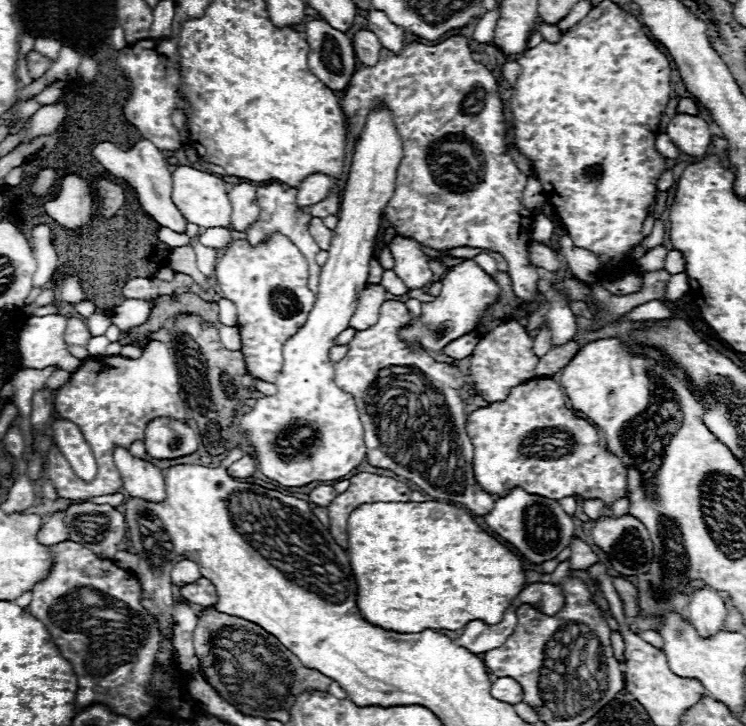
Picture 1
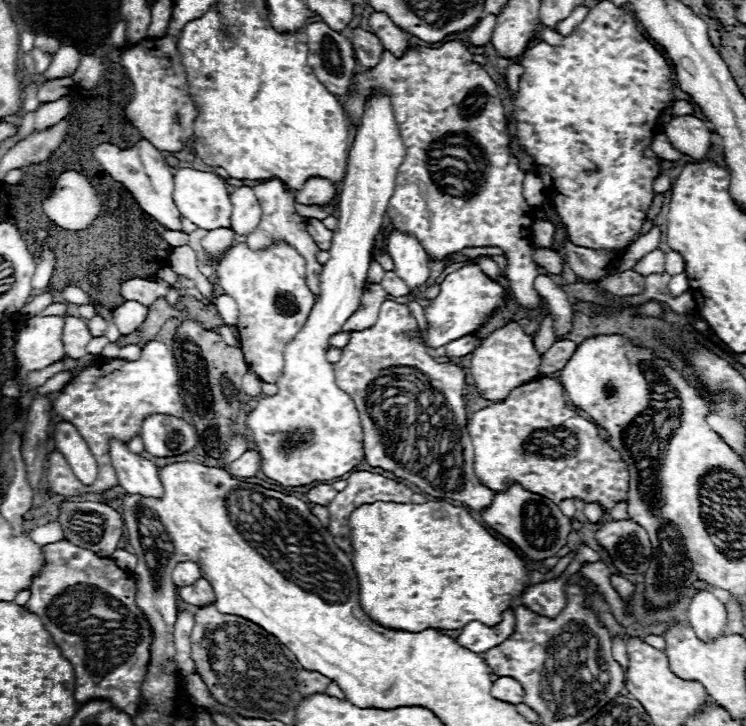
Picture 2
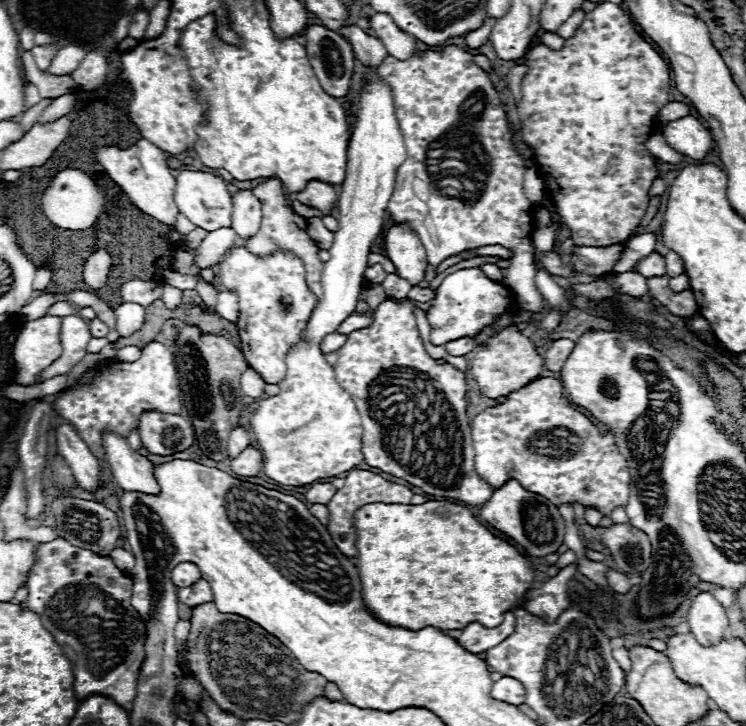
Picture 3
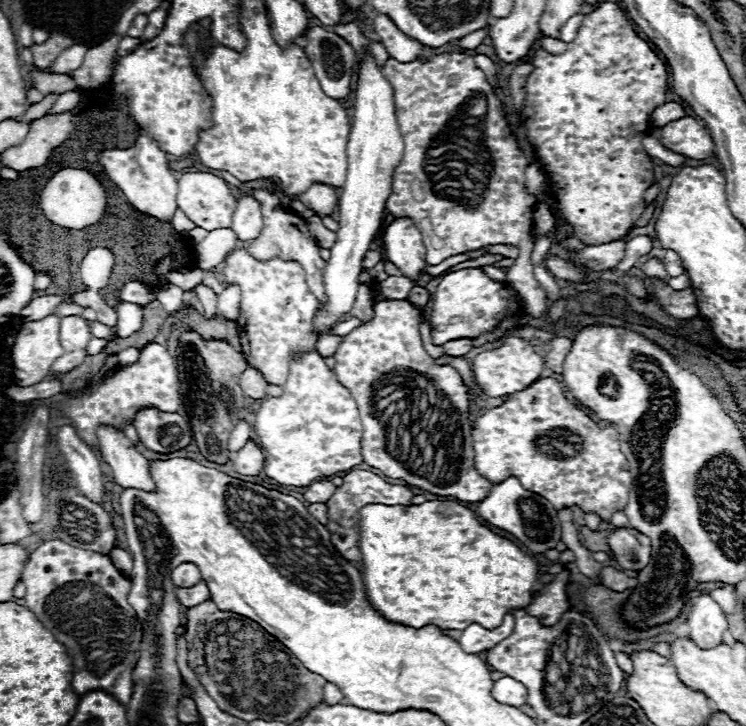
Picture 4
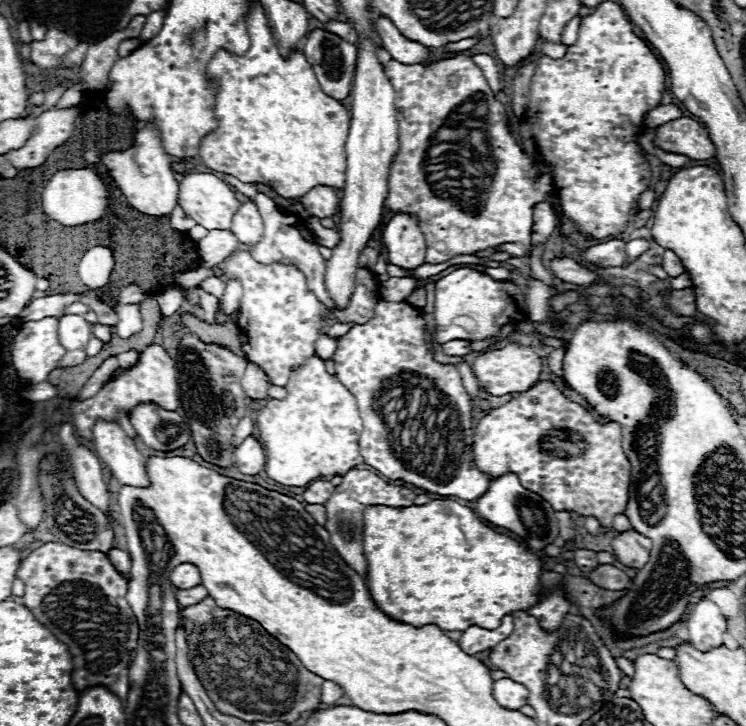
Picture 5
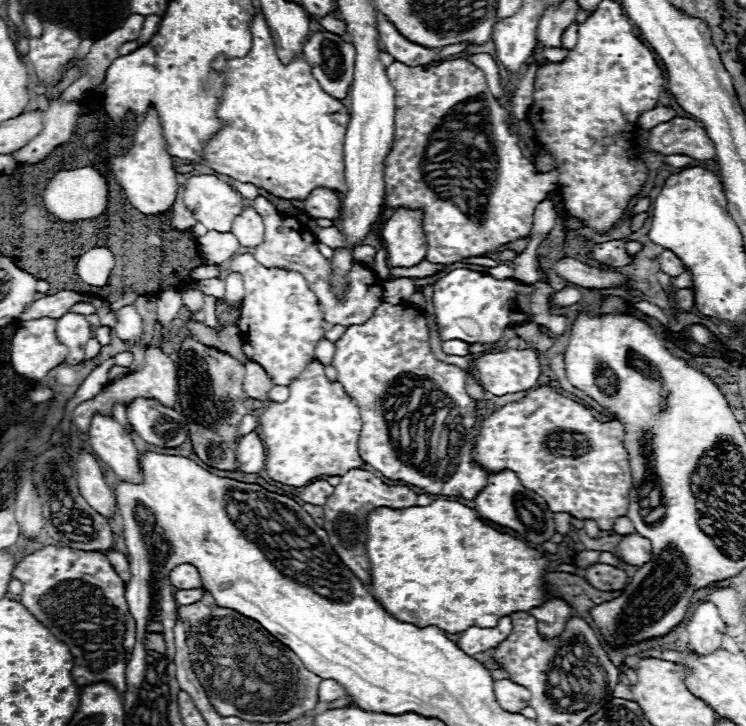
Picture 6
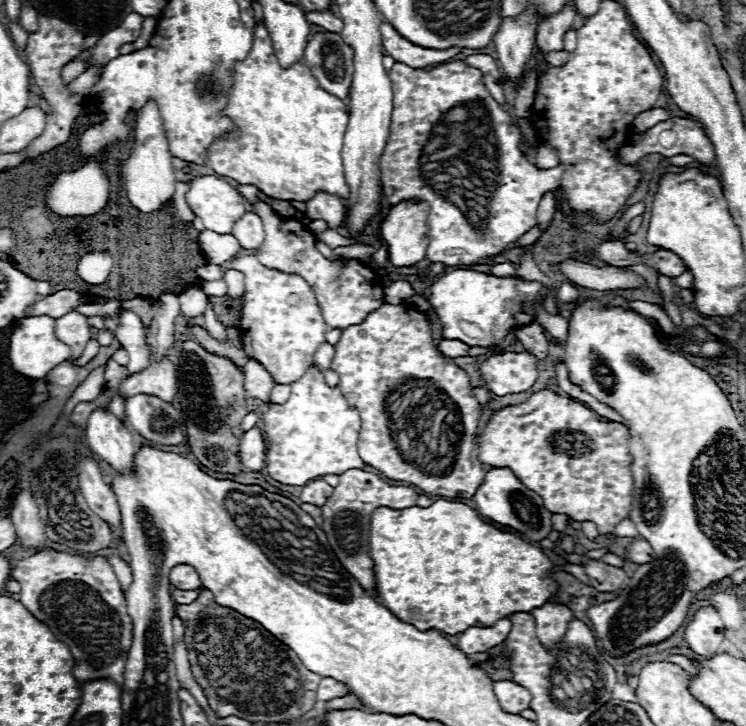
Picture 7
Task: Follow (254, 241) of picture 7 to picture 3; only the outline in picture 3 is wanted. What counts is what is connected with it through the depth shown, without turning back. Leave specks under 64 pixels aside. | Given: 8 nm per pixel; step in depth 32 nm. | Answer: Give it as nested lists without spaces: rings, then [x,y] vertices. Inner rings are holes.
[[[240,188],[238,192],[232,194],[232,202],[234,202],[232,230],[242,238],[254,236],[260,228],[260,222],[262,222],[258,198],[252,194],[252,190]]]

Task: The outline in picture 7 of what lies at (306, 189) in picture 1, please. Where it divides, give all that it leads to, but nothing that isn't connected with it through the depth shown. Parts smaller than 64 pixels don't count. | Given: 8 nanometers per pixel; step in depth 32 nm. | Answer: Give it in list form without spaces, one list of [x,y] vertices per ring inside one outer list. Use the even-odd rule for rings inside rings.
[[[318,192],[306,200],[306,216],[310,220],[326,220],[328,228],[338,228],[344,220],[344,204],[340,196]]]

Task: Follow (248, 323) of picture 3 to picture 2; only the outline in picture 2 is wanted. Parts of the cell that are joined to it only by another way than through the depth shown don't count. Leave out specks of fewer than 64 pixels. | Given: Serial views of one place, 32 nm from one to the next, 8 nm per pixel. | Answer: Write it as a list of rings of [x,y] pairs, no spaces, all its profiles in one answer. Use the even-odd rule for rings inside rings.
[[[246,242],[232,244],[216,262],[218,286],[238,304],[238,336],[242,354],[260,380],[274,384],[284,370],[284,346],[302,330],[316,302],[306,286],[306,260],[286,242],[266,250],[250,250]]]

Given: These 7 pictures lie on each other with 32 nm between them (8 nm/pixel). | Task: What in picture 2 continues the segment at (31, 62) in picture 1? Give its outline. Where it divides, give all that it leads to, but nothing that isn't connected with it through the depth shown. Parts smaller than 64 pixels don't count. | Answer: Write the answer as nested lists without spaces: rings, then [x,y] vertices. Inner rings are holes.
[[[38,48],[30,50],[30,56],[32,56],[34,64],[36,64],[36,70],[42,74],[42,72],[48,68],[48,64],[50,64],[50,56],[48,56],[48,54],[44,54],[44,52],[42,52],[42,50],[38,50]]]

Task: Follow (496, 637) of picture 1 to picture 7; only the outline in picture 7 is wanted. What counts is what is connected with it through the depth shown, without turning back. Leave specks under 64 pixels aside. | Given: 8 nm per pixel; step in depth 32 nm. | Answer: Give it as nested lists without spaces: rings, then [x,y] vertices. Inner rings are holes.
[[[502,618],[496,622],[496,626],[492,628],[478,628],[478,626],[472,626],[468,630],[464,630],[460,634],[460,640],[458,640],[458,648],[464,652],[464,654],[476,654],[476,652],[486,652],[490,648],[496,648],[498,644],[502,644],[506,640],[506,636],[510,634],[512,630],[512,622],[510,618]]]

